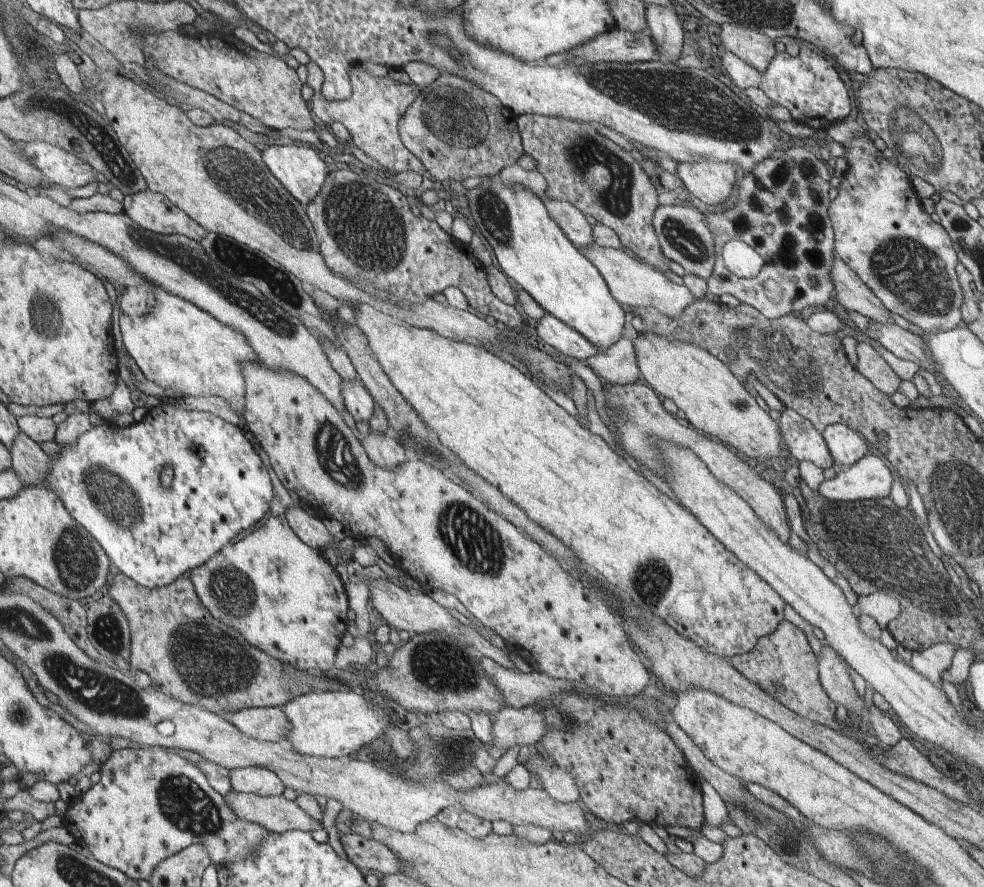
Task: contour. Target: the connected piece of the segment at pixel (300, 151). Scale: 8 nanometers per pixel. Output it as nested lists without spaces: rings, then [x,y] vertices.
[[[274,145],[262,150],[264,162],[272,177],[276,177],[284,185],[284,190],[291,192],[304,208],[315,200],[328,180],[328,166],[316,151],[312,147],[296,145]]]

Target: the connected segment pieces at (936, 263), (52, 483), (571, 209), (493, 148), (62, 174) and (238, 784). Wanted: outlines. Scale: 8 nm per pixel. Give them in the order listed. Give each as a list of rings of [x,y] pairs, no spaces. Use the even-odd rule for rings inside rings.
[[[859,135],[847,143],[842,143],[847,150],[847,171],[840,177],[841,182],[839,188],[839,194],[835,200],[831,202],[829,206],[829,219],[832,221],[833,231],[835,234],[835,247],[833,252],[836,256],[840,257],[856,274],[862,279],[862,282],[868,286],[868,288],[884,303],[884,306],[890,310],[890,306],[894,308],[894,312],[900,314],[900,304],[906,306],[910,304],[912,308],[918,308],[920,312],[928,312],[928,314],[948,314],[952,312],[952,308],[960,308],[963,296],[962,287],[958,283],[958,277],[956,275],[956,264],[959,262],[956,251],[953,247],[950,235],[946,232],[946,229],[940,224],[934,222],[930,215],[924,211],[921,205],[918,193],[915,191],[911,180],[906,175],[906,172],[902,170],[895,162],[893,164],[888,159],[883,159],[881,156],[877,156],[877,149],[874,146],[873,141],[868,136]]]
[[[171,403],[160,404],[146,413],[146,416],[139,422],[126,428],[120,428],[111,422],[104,422],[101,426],[92,427],[88,432],[81,434],[74,447],[61,447],[60,456],[52,457],[51,472],[45,481],[45,486],[54,489],[56,495],[60,496],[68,508],[69,513],[84,527],[91,532],[91,535],[101,544],[101,547],[107,552],[109,557],[116,563],[116,566],[126,576],[131,577],[138,584],[144,585],[149,589],[155,589],[168,586],[175,582],[176,579],[187,576],[188,573],[204,564],[212,554],[216,554],[222,546],[227,546],[228,542],[238,536],[242,530],[248,530],[254,526],[258,520],[264,518],[264,514],[270,510],[272,502],[272,484],[268,470],[262,462],[262,458],[256,454],[248,438],[240,427],[226,422],[218,415],[208,411],[189,411],[179,405]],[[170,464],[174,471],[173,484],[170,490],[166,490],[160,481],[162,468]]]
[[[552,197],[541,198],[550,213],[552,220],[563,229],[568,240],[577,249],[583,249],[593,242],[592,226],[570,201],[559,201]]]
[[[442,72],[435,81],[421,89],[419,98],[411,104],[410,110],[400,122],[400,134],[403,143],[419,157],[425,169],[435,172],[443,181],[448,182],[476,180],[476,176],[496,177],[507,167],[519,164],[526,152],[519,132],[518,116],[513,110],[506,108],[491,92],[448,72]]]
[[[30,141],[21,144],[25,158],[34,163],[53,184],[64,188],[86,186],[96,181],[96,172],[89,162],[69,153],[63,148],[49,145],[43,141]]]
[[[259,766],[232,769],[230,779],[234,790],[263,797],[280,796],[286,787],[275,772]]]

